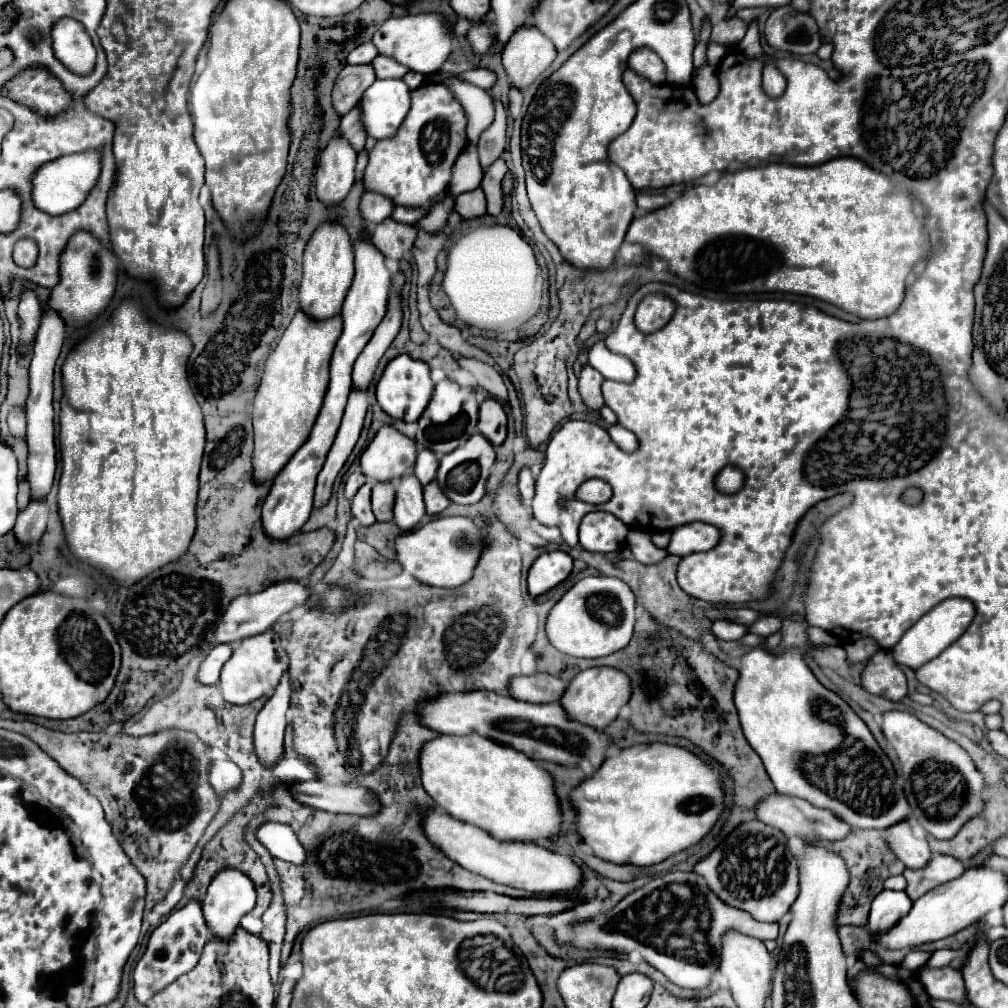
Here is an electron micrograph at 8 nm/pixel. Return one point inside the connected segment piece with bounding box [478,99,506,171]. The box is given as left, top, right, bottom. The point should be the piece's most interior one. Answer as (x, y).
(492, 143)

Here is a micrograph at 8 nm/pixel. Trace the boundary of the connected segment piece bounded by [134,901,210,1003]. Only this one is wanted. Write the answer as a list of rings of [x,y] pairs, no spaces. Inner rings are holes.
[[[190,901],[186,907],[174,911],[162,925],[158,925],[152,931],[146,953],[142,955],[142,959],[134,969],[136,999],[140,1003],[146,1003],[156,995],[156,991],[162,991],[164,987],[168,987],[168,983],[174,983],[180,975],[194,969],[208,939],[210,939],[210,931],[204,923],[202,907],[198,901]]]

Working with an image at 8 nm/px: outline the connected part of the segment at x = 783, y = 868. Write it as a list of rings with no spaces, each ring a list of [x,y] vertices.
[[[760,821],[742,823],[736,831],[732,831],[724,839],[724,843],[720,843],[706,859],[702,859],[694,867],[694,873],[704,877],[708,887],[712,889],[712,893],[718,899],[722,899],[726,905],[742,909],[742,911],[750,913],[756,921],[764,921],[764,923],[780,921],[798,897],[798,865],[796,865],[796,857],[792,855],[790,847],[788,847],[788,839],[782,831],[768,827]]]

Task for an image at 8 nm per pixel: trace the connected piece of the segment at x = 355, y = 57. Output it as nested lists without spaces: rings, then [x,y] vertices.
[[[362,43],[348,55],[350,65],[362,65],[362,63],[372,63],[372,59],[378,55],[374,43]]]

